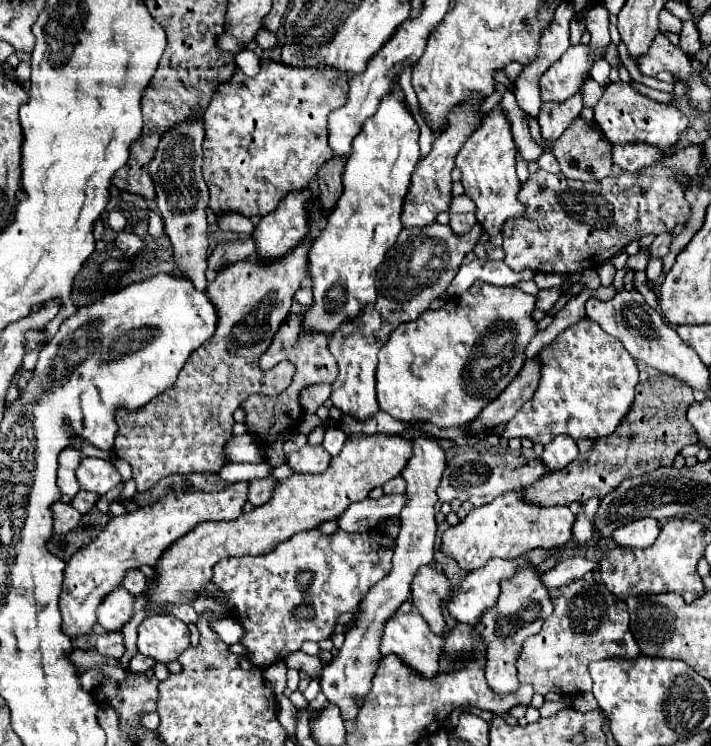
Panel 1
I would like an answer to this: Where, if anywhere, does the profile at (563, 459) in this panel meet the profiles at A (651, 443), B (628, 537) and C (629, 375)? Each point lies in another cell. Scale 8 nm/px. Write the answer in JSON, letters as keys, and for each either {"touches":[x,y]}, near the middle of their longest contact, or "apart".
{"A":{"touches":[566,466]},"B":"apart","C":{"touches":[560,435]}}

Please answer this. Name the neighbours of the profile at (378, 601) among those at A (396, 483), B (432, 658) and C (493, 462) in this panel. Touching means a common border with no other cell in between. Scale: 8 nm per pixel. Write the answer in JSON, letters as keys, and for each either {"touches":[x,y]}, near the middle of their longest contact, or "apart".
{"A":{"touches":[405,482]},"B":{"touches":[382,633]},"C":{"touches":[441,476]}}

